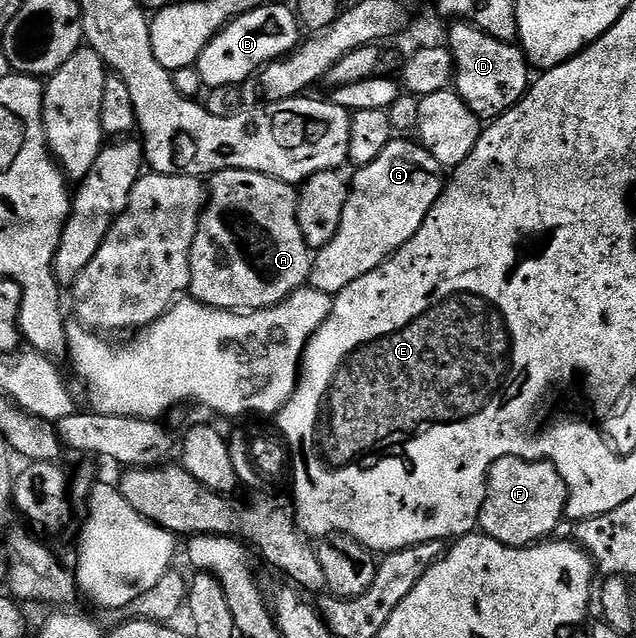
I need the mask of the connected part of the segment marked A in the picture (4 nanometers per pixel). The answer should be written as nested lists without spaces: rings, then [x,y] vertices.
[[[227,170],[212,175],[210,197],[192,245],[191,297],[215,310],[251,312],[276,306],[296,290],[305,289],[312,276],[314,254],[308,249],[298,224],[297,197],[297,191],[289,183],[262,172]]]

